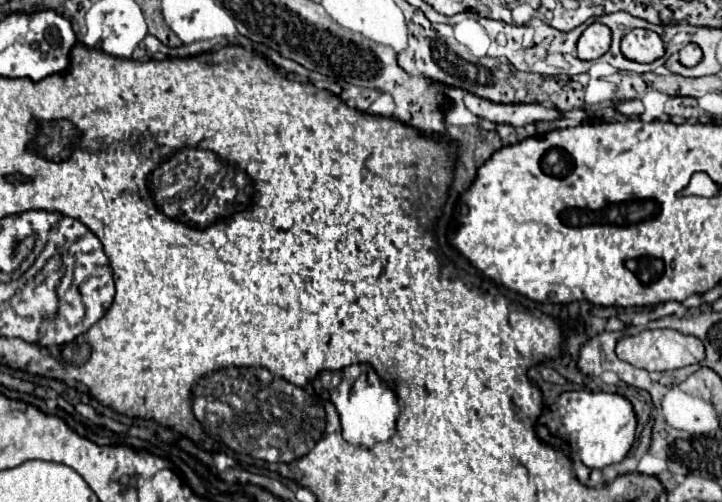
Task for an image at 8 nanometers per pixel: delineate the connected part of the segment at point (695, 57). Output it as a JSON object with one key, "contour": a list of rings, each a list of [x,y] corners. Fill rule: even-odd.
{"contour":[[[688,43],[682,51],[680,51],[680,63],[686,67],[694,67],[698,65],[702,59],[702,49],[696,43]]]}

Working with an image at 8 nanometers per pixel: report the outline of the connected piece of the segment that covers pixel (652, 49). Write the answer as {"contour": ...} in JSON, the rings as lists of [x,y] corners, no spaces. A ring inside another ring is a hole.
{"contour":[[[632,29],[622,37],[622,53],[640,63],[652,63],[664,55],[664,41],[648,29]]]}

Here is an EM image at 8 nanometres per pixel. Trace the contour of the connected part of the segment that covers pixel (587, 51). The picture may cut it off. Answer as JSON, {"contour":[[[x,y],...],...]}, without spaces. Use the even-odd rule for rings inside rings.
{"contour":[[[592,23],[578,41],[578,57],[584,61],[592,61],[602,57],[612,43],[610,29],[602,23]]]}

